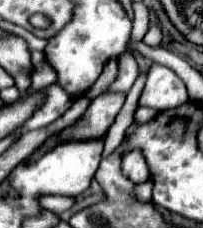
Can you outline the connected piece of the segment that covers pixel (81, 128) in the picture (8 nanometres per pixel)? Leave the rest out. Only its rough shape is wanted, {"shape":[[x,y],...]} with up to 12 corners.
{"shape":[[124,94],[98,96],[60,138],[104,136]]}

